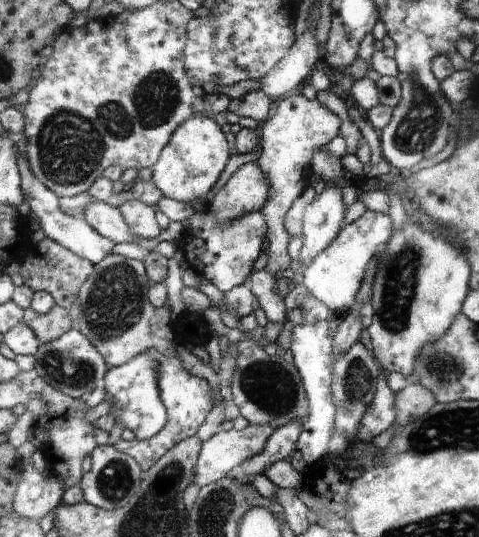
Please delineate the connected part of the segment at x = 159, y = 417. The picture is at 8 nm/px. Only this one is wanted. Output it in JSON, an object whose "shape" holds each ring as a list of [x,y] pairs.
{"shape":[[[147,349],[139,351],[131,361],[125,361],[117,367],[107,367],[107,373],[103,375],[101,385],[105,387],[105,393],[109,399],[113,399],[113,409],[121,409],[117,415],[117,423],[123,423],[123,429],[133,431],[135,439],[147,439],[155,437],[163,425],[167,425],[167,409],[161,401],[159,391],[159,367],[165,363],[165,357],[161,357],[157,351]]]}

